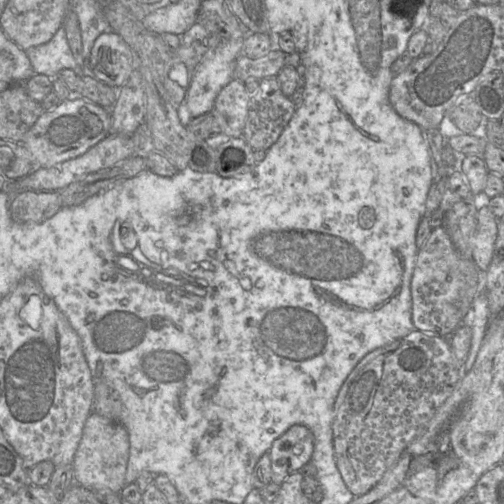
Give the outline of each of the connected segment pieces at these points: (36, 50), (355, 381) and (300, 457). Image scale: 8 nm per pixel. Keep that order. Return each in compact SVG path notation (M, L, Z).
M62 26L47 43L29 48L25 52L34 74L43 74L53 79L63 69L78 70Z
M412 331L406 336L398 338L391 343L378 347L363 357L345 379L336 398L333 419L333 440L335 459L340 474L351 493L360 497L371 491L385 476L385 474L398 462L404 450L416 439L421 437L428 429L436 411L453 393L464 375L464 365L458 365L455 360L448 338L430 335L425 332Z
M300 424L291 426L277 438L269 450L272 483L281 485L291 474L307 465L312 459L314 446L313 433Z

